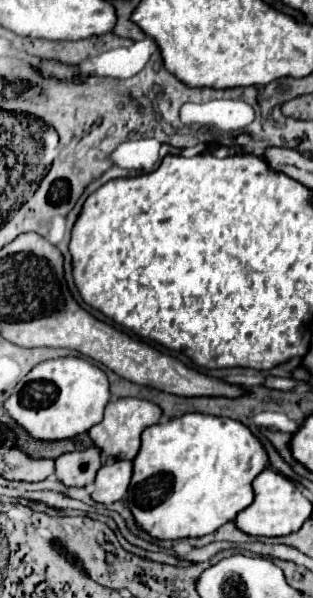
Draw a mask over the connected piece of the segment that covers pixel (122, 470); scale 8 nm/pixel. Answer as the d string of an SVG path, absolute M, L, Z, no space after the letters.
M116 460L114 464L104 464L94 480L92 500L100 504L112 504L116 500L122 500L126 494L126 488L130 484L130 472L132 462L128 460Z

